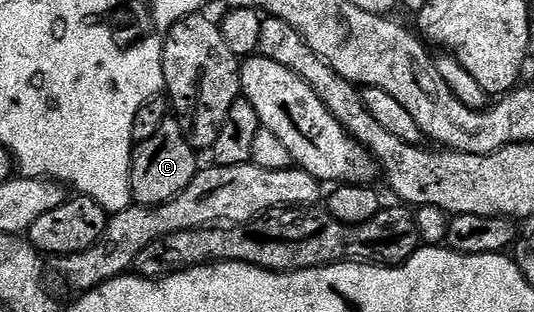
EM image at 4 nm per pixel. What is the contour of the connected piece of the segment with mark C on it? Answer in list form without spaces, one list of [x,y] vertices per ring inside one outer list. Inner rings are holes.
[[[171,117],[160,125],[159,131],[148,141],[137,144],[130,157],[130,197],[137,206],[155,207],[176,197],[197,177],[199,156],[184,137],[177,118]]]

